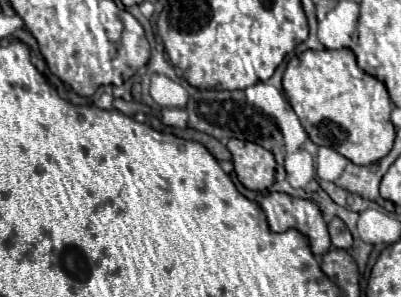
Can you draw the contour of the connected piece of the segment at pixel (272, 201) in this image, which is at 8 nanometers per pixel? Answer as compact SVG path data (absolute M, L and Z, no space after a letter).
M270 192L262 200L262 208L268 216L272 232L286 232L290 228L302 232L310 240L314 256L324 256L332 248L326 222L316 202Z

